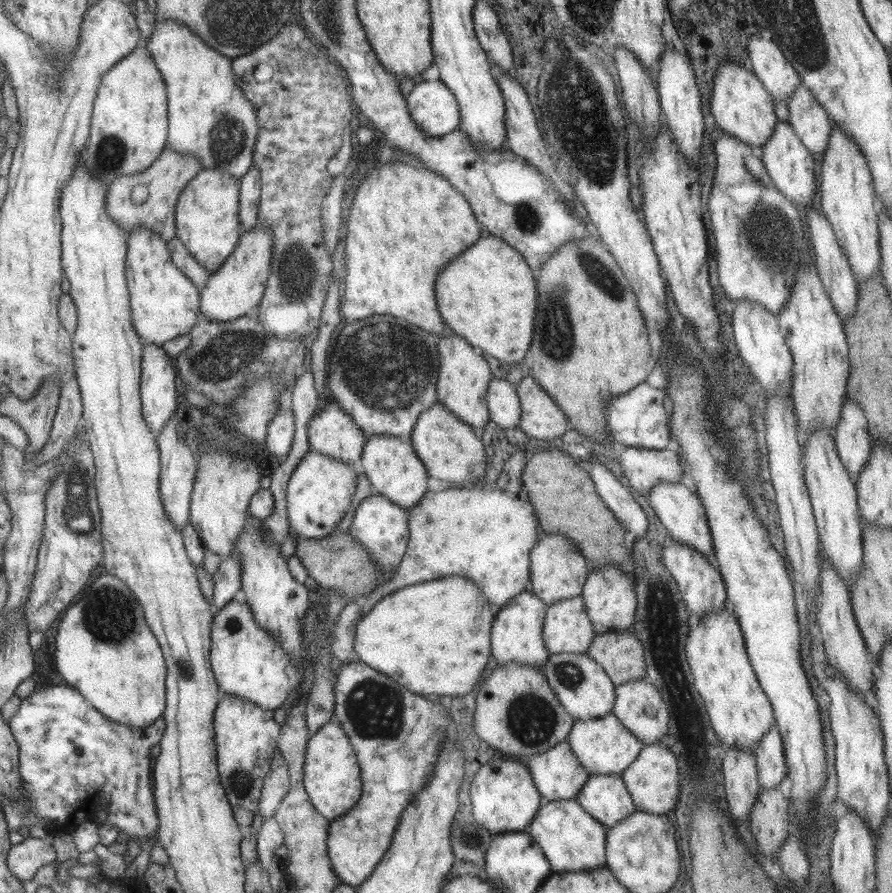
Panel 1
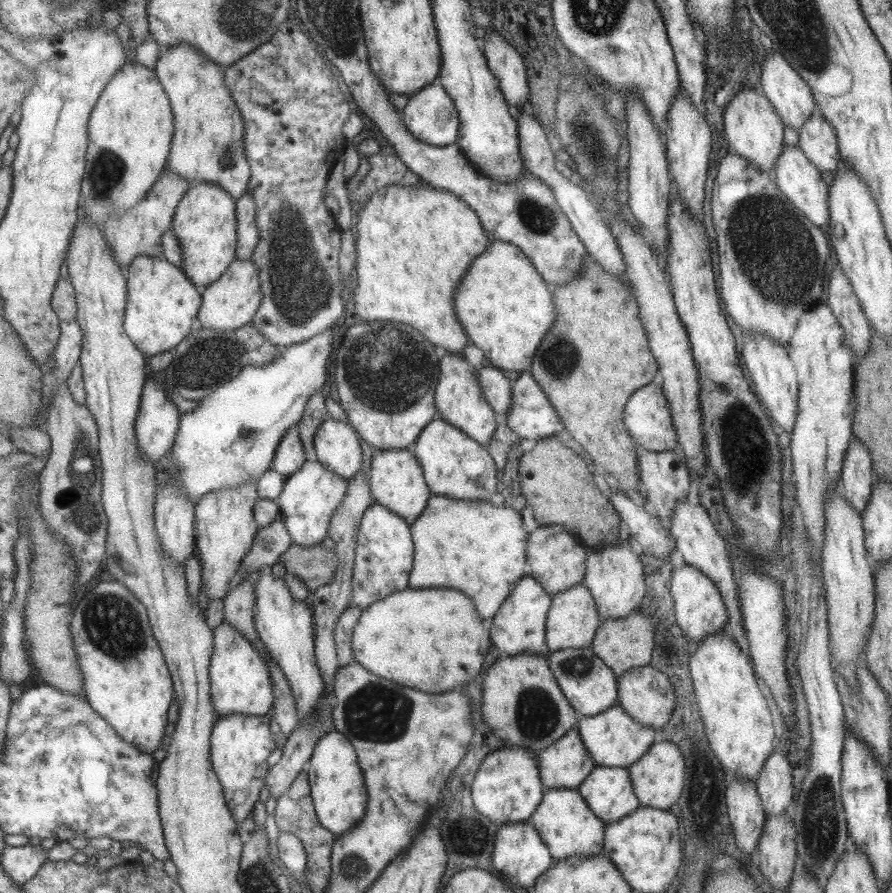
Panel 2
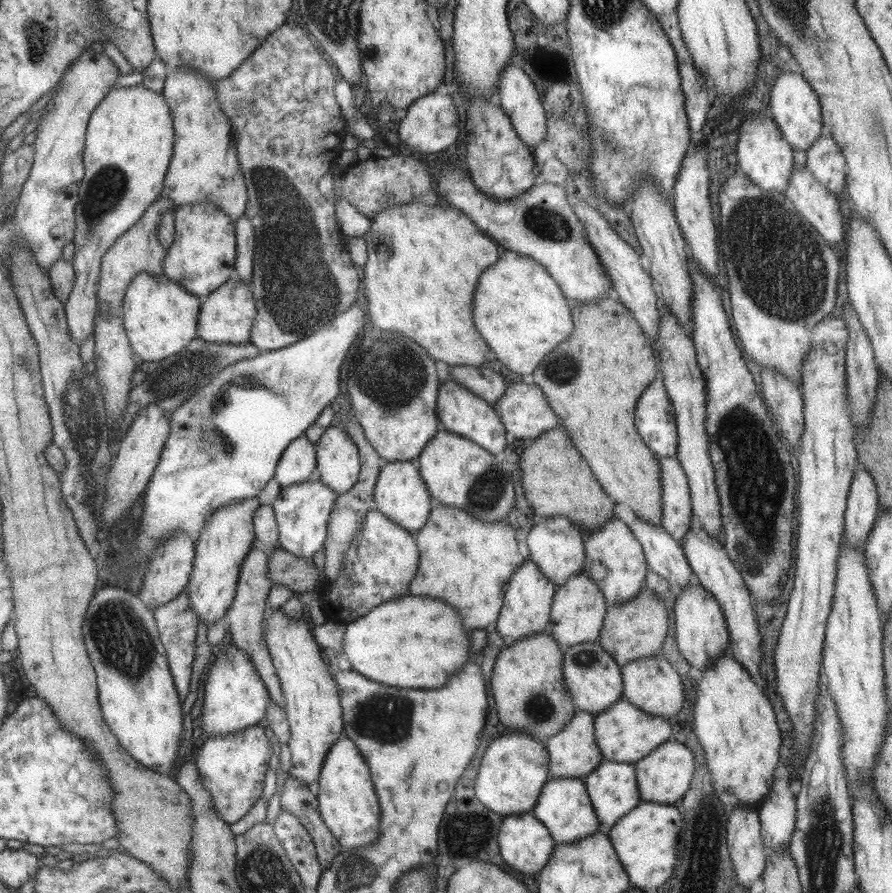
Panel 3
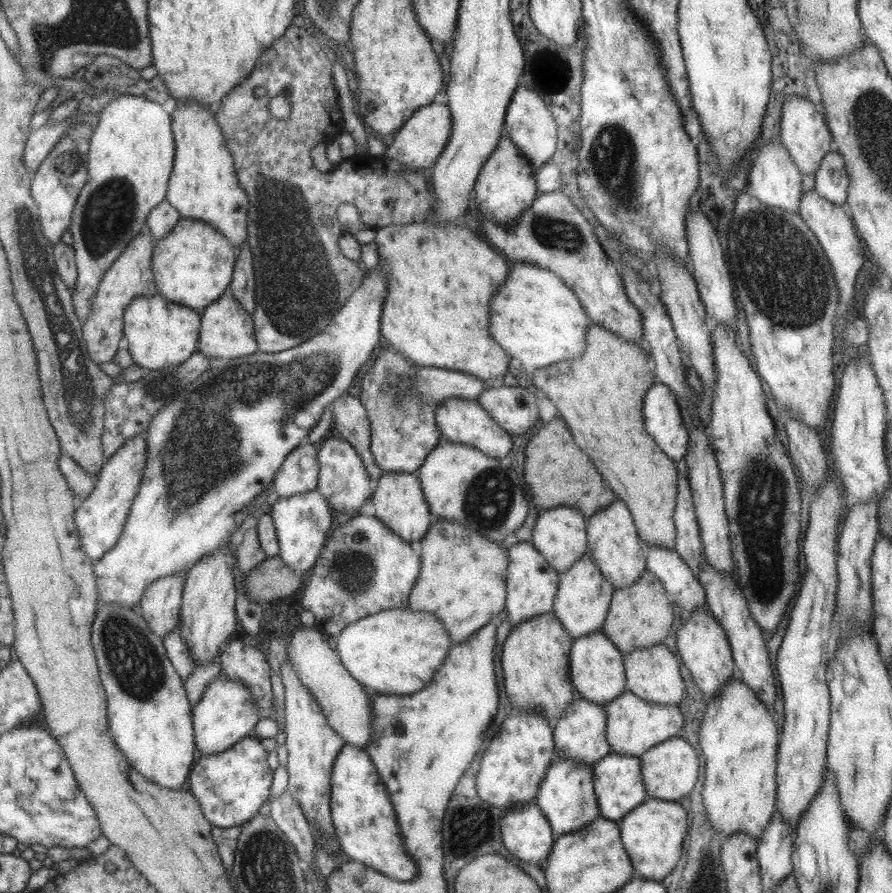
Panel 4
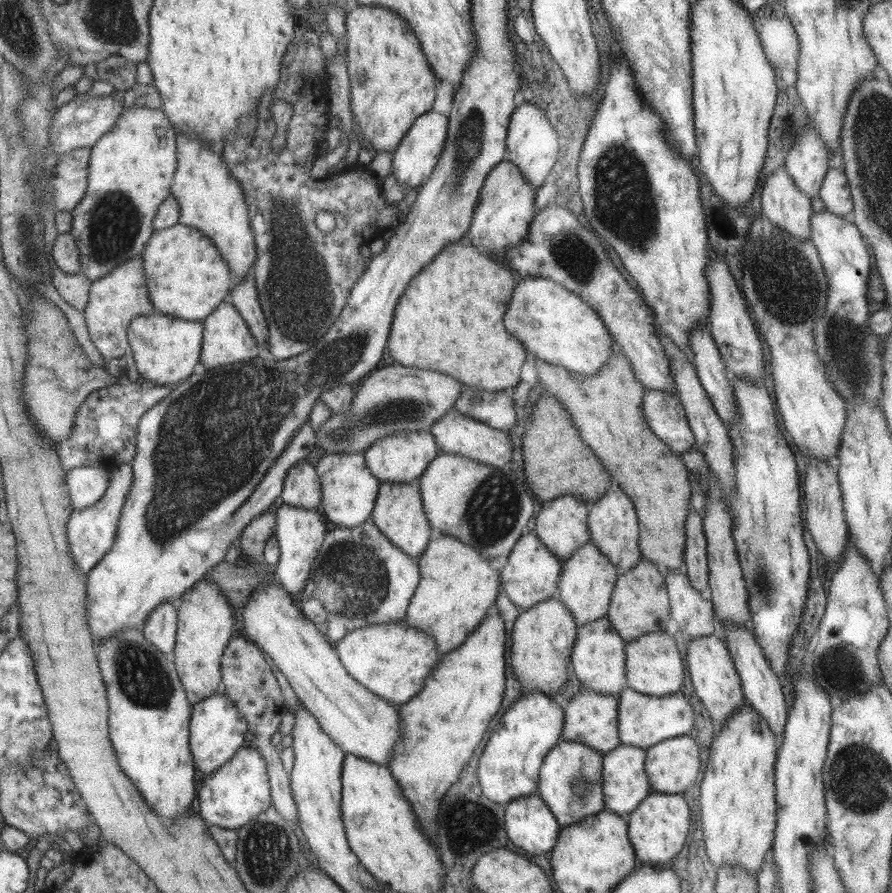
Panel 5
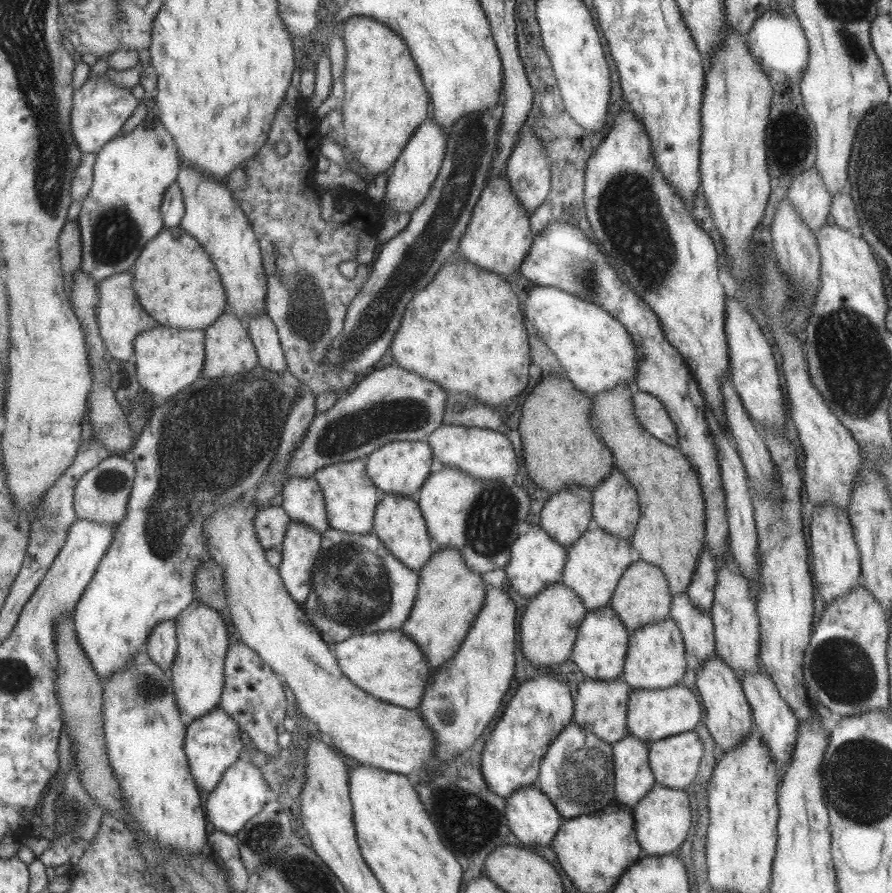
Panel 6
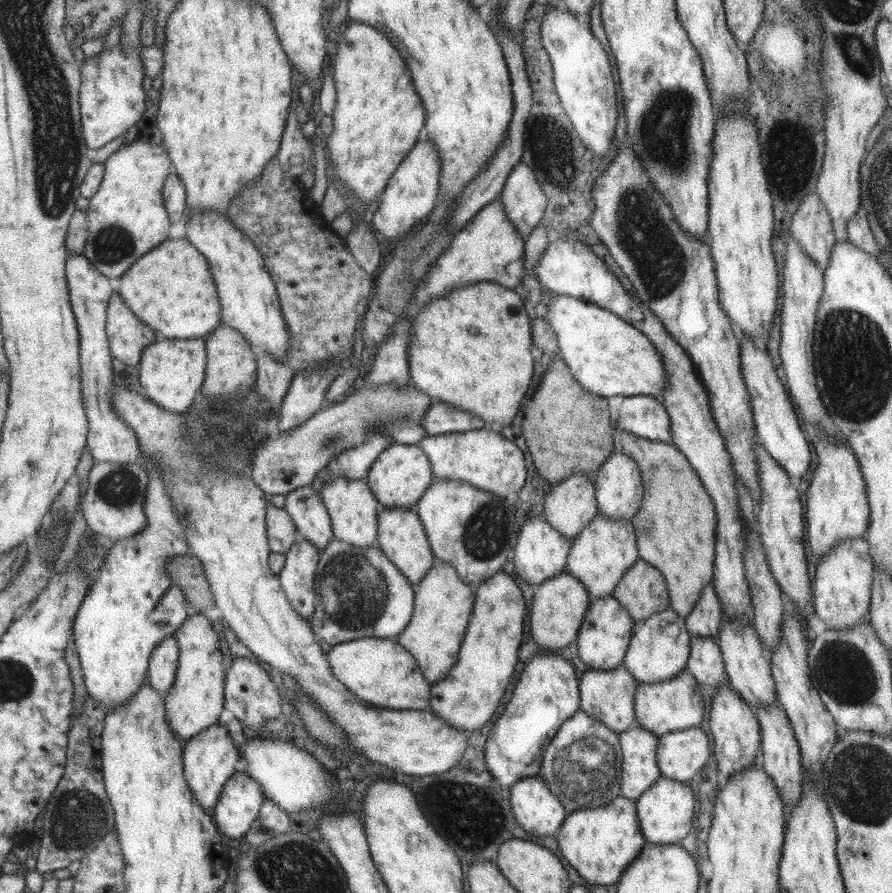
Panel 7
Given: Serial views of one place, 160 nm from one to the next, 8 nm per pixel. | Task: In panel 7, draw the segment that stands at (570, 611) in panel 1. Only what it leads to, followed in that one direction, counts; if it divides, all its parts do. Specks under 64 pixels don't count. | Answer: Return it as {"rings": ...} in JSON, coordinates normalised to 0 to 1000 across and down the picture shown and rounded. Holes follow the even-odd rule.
{"rings":[[[670,576],[640,605],[631,641],[646,647],[659,666],[668,671],[685,666],[694,648],[714,626],[713,605],[706,582],[683,582]]]}

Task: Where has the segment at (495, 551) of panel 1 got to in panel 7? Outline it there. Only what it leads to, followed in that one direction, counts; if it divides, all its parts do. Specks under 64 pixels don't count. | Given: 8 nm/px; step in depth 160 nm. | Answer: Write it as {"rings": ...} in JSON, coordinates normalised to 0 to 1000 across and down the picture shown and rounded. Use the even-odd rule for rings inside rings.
{"rings":[[[490,625],[465,655],[461,692],[443,717],[461,731],[472,755],[482,767],[499,759],[499,755],[510,744],[531,670],[530,657],[516,648],[510,635]]]}

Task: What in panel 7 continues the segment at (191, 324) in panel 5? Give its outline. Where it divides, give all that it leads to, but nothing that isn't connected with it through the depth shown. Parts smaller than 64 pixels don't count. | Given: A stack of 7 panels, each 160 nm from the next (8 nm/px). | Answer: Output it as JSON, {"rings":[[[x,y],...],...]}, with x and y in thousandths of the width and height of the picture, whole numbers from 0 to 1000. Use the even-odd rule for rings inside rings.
{"rings":[[[176,377],[158,393],[155,428],[161,446],[192,461],[205,461],[219,446],[229,426],[231,390],[228,378],[191,380]]]}

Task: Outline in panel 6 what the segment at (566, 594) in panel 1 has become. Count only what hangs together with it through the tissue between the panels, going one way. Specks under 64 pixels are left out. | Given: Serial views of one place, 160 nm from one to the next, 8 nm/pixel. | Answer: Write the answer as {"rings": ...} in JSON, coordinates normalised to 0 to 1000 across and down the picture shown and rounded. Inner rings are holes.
{"rings":[[[637,542],[624,552],[613,554],[613,562],[604,574],[603,588],[624,609],[637,615],[665,588],[663,564],[661,548]]]}

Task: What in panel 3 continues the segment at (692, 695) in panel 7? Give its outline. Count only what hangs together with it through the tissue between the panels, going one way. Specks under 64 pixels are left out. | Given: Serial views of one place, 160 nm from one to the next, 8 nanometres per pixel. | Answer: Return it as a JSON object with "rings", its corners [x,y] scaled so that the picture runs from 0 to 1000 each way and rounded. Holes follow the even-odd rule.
{"rings":[[[697,781],[677,796],[666,800],[666,832],[677,851],[711,854],[725,847],[752,824],[750,809],[740,802],[730,802]]]}

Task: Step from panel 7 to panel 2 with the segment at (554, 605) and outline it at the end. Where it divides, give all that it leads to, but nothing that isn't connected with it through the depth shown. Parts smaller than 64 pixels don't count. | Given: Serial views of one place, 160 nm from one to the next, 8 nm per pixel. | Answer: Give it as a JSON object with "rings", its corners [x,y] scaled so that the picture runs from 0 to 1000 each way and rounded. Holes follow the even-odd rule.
{"rings":[[[612,732],[561,733],[545,749],[543,759],[538,783],[539,802],[553,824],[564,829],[566,834],[584,835],[603,843],[646,813],[643,793],[631,779],[624,763],[618,755],[613,746]]]}

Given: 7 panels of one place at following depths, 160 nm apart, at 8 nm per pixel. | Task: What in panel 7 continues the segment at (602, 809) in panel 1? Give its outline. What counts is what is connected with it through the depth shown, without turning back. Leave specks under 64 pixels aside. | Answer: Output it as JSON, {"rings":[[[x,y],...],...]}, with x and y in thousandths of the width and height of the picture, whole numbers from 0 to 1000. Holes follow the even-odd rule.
{"rings":[[[713,813],[693,821],[693,830],[697,849],[695,890],[713,897],[740,870],[735,852],[738,825]]]}

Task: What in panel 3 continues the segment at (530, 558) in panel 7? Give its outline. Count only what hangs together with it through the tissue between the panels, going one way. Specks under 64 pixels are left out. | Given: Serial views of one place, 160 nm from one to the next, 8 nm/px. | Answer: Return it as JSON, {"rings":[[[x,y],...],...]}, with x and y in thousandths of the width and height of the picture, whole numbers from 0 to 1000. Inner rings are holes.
{"rings":[[[589,627],[584,634],[577,637],[564,666],[563,680],[556,694],[556,708],[567,720],[584,718],[600,709],[609,709],[613,705],[619,670],[623,655],[611,647],[596,627]]]}

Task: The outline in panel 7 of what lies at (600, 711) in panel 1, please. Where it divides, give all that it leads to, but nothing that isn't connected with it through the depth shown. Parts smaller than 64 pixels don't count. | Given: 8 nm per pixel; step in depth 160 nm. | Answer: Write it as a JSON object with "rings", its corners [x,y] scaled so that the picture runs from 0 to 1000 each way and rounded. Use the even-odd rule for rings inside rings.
{"rings":[[[686,666],[661,671],[660,681],[651,695],[647,716],[647,735],[659,749],[685,750],[694,747],[707,716],[711,694]]]}

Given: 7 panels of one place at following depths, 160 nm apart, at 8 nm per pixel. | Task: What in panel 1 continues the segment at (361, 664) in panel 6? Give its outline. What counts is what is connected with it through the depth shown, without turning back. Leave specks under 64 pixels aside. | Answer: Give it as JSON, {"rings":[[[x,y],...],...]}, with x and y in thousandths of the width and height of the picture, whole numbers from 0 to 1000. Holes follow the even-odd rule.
{"rings":[[[503,644],[474,654],[461,654],[426,670],[407,691],[402,692],[397,710],[397,729],[402,740],[441,759],[452,770],[465,777],[519,779],[535,768],[539,750],[546,746],[549,733],[549,703],[557,684],[558,679],[549,677],[539,660],[520,645]]]}

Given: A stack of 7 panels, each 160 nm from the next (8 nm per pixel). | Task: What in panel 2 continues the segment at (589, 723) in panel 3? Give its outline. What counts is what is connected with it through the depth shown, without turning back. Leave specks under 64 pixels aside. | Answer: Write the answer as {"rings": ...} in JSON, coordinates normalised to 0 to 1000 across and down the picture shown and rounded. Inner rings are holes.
{"rings":[[[646,814],[601,843],[601,852],[605,877],[611,885],[645,884],[667,858],[651,831]]]}

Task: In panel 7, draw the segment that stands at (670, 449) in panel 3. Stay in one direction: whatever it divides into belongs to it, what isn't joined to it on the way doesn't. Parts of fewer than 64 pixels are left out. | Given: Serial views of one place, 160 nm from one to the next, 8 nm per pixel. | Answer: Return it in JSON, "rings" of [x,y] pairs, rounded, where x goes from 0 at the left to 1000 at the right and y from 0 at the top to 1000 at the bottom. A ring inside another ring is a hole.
{"rings":[[[701,443],[693,458],[689,480],[701,482],[728,493],[753,497],[749,464],[734,445]]]}

